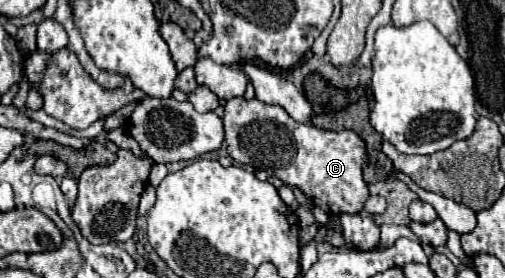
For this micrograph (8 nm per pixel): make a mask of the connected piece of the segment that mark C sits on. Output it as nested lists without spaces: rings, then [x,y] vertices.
[[[232,98],[224,106],[224,128],[226,128],[226,146],[228,154],[234,158],[234,162],[252,166],[258,170],[268,172],[268,176],[280,178],[284,184],[290,184],[292,188],[300,188],[314,206],[322,208],[328,214],[358,214],[364,208],[368,194],[368,184],[362,178],[362,170],[368,166],[368,154],[364,140],[352,132],[328,132],[320,130],[312,124],[300,124],[282,106],[268,106],[260,100],[246,100],[246,98]]]

